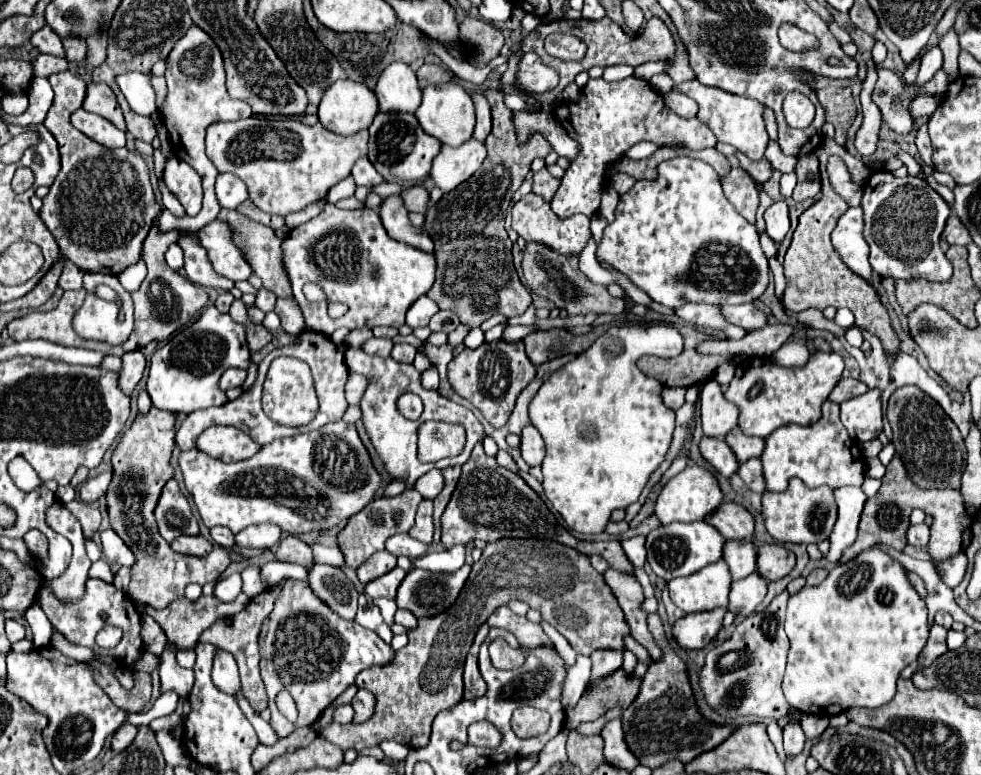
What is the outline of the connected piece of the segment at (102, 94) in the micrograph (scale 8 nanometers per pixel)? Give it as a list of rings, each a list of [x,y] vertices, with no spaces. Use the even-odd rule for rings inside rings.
[[[89,83],[87,85],[85,111],[97,113],[97,115],[109,119],[117,129],[127,131],[121,107],[119,107],[119,103],[115,99],[115,93],[107,85],[103,85],[103,83]]]

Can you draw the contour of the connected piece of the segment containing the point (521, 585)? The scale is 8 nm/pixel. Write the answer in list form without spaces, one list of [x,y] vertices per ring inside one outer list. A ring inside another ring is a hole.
[[[499,539],[487,543],[481,559],[471,569],[471,575],[461,589],[451,609],[435,615],[421,617],[415,629],[409,629],[409,645],[397,651],[395,659],[383,667],[371,667],[357,675],[355,685],[375,695],[377,705],[369,721],[355,725],[330,723],[319,737],[339,745],[343,751],[375,747],[381,741],[393,739],[407,747],[425,747],[429,743],[431,723],[439,711],[457,705],[463,699],[463,663],[473,637],[495,609],[509,601],[523,601],[531,609],[537,609],[541,617],[553,625],[577,653],[589,655],[595,649],[623,649],[623,635],[627,633],[627,621],[615,595],[597,573],[589,557],[545,539]],[[537,555],[543,555],[541,567],[537,567]]]

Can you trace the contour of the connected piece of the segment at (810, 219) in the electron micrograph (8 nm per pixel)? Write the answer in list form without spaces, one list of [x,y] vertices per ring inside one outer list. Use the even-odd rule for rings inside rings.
[[[825,137],[821,141],[821,145],[817,147],[815,155],[819,157],[819,169],[821,169],[821,199],[815,201],[807,211],[803,211],[803,215],[799,217],[799,225],[793,233],[793,241],[785,253],[785,261],[783,261],[783,267],[785,267],[785,277],[787,277],[787,287],[785,287],[785,293],[783,293],[783,307],[789,309],[789,311],[805,311],[809,307],[815,307],[819,311],[823,311],[825,307],[833,305],[835,309],[839,307],[847,307],[853,315],[855,315],[855,323],[863,329],[867,329],[869,333],[877,335],[883,343],[883,347],[889,351],[889,353],[895,353],[899,349],[899,339],[889,323],[889,315],[887,315],[887,309],[881,305],[879,301],[879,295],[877,291],[861,277],[857,277],[855,273],[851,273],[851,269],[847,269],[847,265],[841,261],[841,257],[837,255],[837,251],[833,249],[831,245],[831,231],[833,227],[837,225],[837,219],[849,209],[849,205],[833,191],[833,187],[829,185],[829,177],[827,177],[827,171],[825,171],[825,165],[827,165],[827,159],[831,155],[837,155],[845,161],[849,173],[851,173],[852,179],[856,183],[867,182],[867,179],[871,175],[871,171],[863,165],[861,159],[849,155],[845,151],[845,147],[837,145],[833,139]]]

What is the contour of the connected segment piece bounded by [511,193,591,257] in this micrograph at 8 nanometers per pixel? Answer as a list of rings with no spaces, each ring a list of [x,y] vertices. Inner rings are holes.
[[[533,193],[521,197],[513,205],[511,215],[513,215],[513,229],[519,233],[519,237],[523,237],[525,241],[535,241],[535,243],[547,245],[549,249],[555,249],[559,255],[565,255],[565,257],[577,257],[585,249],[587,241],[591,239],[587,215],[575,215],[569,219],[559,219],[551,211],[547,201],[543,201],[539,195],[533,195]]]

